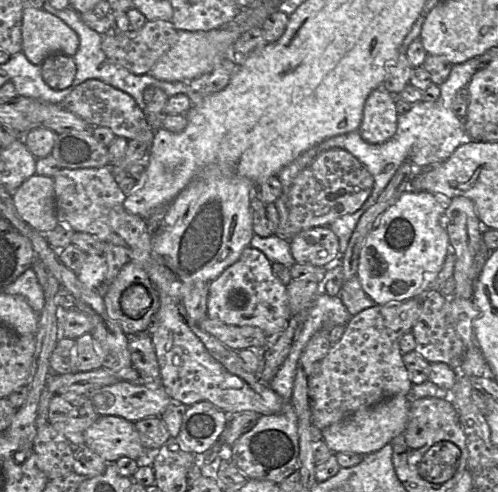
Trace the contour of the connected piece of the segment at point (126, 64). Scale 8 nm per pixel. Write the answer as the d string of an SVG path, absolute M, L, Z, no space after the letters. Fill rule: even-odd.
M146 21L138 30L129 30L122 34L109 32L102 36L101 47L109 61L136 75L148 74L157 61L175 44L179 31L171 21Z

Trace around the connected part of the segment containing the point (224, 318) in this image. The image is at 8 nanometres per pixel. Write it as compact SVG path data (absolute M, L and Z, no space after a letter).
M247 247L235 263L209 283L207 316L227 325L257 327L274 338L286 329L292 317L287 287L274 275L270 260L261 251Z

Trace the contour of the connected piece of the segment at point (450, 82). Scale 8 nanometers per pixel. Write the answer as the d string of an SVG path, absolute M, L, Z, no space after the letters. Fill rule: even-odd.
M472 58L462 64L453 65L448 79L440 85L441 93L439 99L432 103L419 102L413 105L406 114L398 116L397 131L387 142L377 145L370 144L362 139L359 131L354 131L322 141L301 153L295 160L285 166L277 175L282 186L282 192L275 201L279 215L279 225L275 235L288 241L292 238L287 202L294 178L321 153L330 149L340 148L355 156L368 169L374 179L372 193L365 204L357 212L344 215L328 226L338 237L340 256L343 256L360 217L376 204L380 195L405 161L410 161L417 170L424 170L444 162L459 146L471 141L466 131L464 120L458 118L453 112L453 99L460 89L468 86L473 75L477 72L477 64L478 59Z

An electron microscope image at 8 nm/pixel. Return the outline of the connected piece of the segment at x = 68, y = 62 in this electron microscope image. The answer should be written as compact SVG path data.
M53 54L41 64L42 78L45 83L55 90L64 90L74 81L76 65L71 56Z

